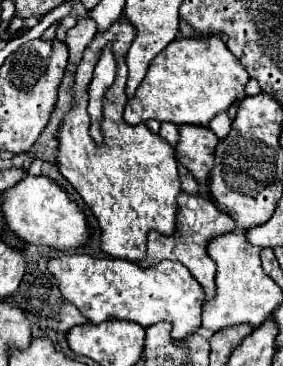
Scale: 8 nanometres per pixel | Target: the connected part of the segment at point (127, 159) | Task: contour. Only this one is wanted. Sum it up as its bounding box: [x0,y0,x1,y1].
[59,16,183,262]

